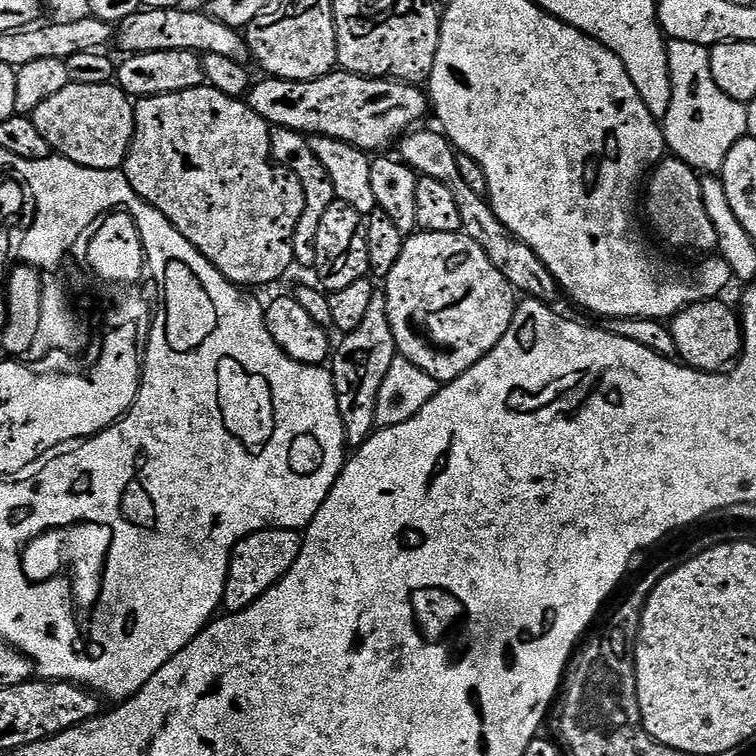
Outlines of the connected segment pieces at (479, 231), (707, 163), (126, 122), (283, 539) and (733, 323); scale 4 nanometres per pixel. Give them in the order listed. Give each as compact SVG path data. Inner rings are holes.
M435 130L436 132L420 131L409 131L399 141L399 159L403 160L405 164L409 164L420 176L438 178L438 182L450 186L454 198L458 198L458 210L462 213L464 235L469 236L474 242L478 242L478 246L482 246L486 258L490 258L490 262L494 262L494 266L498 266L502 278L506 278L506 282L510 282L517 293L534 300L555 301L555 296L559 297L561 290L554 274L550 274L550 270L546 270L542 258L538 258L538 254L534 254L534 250L530 250L530 246L526 246L526 242L518 239L497 218L491 203L476 193L472 187L466 186L466 182L462 182L462 173L458 171L458 153L453 148L451 140L440 130Z
M669 39L668 61L672 79L672 97L670 98L670 110L662 121L667 151L675 159L685 160L691 168L696 169L697 173L719 173L726 162L726 154L730 154L732 147L745 139L748 131L746 107L734 98L722 94L722 90L718 90L718 82L714 82L714 74L710 74L710 51L705 45Z
M69 82L58 94L46 98L30 118L55 155L78 166L111 172L123 169L136 129L133 101L115 83L82 86Z
M267 528L236 543L228 567L223 607L228 612L241 612L246 610L246 606L258 602L258 598L269 592L286 575L290 566L294 566L300 553L301 539L301 533L295 528Z
M720 298L703 300L671 317L676 355L689 368L697 368L699 372L722 372L739 360L744 350L744 330L737 309L724 302Z

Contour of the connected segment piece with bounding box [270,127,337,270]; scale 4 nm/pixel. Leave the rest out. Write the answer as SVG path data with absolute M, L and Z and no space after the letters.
M273 127L271 134L270 146L272 147L273 161L279 167L292 172L294 178L298 178L298 182L302 182L304 209L292 239L292 254L297 265L301 264L302 267L312 270L316 266L318 226L322 223L326 209L337 200L334 182L330 182L330 174L326 171L326 166L322 166L322 162L318 162L318 154L314 154L312 141L305 133L295 132L289 128Z

